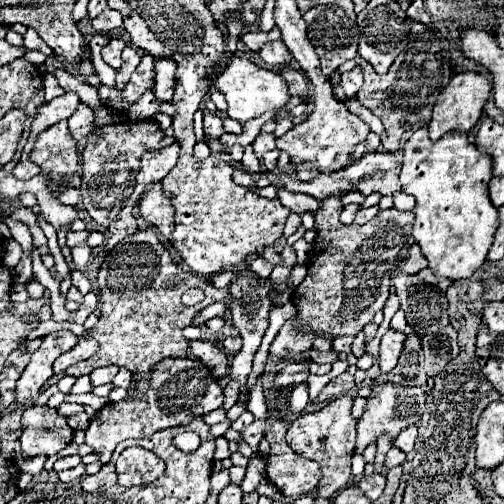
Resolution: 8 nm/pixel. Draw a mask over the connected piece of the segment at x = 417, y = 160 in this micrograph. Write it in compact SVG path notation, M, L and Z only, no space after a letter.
M419 128L405 142L401 168L403 192L415 196L413 238L421 246L429 268L437 276L461 280L485 262L487 250L499 224L499 214L489 200L489 180L493 178L493 158L469 142L467 132L449 132L443 140L429 140L429 130Z

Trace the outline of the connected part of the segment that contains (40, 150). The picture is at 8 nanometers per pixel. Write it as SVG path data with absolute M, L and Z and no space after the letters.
M61 120L59 124L55 124L55 126L47 128L45 132L41 132L29 158L31 158L33 164L41 166L43 174L49 176L53 184L61 184L65 178L75 174L77 172L77 144L75 144L75 140L71 138L71 134L67 130L67 120Z

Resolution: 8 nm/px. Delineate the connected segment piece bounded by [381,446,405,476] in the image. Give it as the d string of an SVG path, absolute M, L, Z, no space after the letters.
M393 446L393 448L387 452L387 456L385 456L385 462L383 462L383 470L381 470L381 474L387 476L387 472L389 472L393 466L399 466L399 464L403 464L403 462L405 462L405 452Z

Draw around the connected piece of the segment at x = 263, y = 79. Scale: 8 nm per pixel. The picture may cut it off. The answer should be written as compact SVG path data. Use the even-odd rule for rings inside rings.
M233 58L229 62L229 66L215 78L215 88L227 96L227 104L229 104L227 114L229 114L229 118L239 120L239 122L259 118L269 110L271 112L285 110L285 106L291 98L289 88L285 84L285 78L281 78L279 72L257 66L247 58Z

